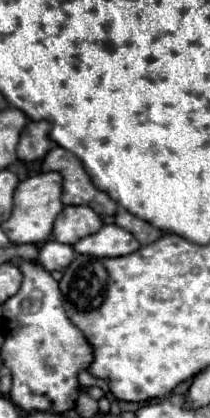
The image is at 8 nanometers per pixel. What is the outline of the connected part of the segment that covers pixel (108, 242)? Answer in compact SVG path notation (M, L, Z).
M103 225L95 235L87 235L83 239L79 239L77 247L73 245L73 249L77 249L77 253L81 255L95 255L95 257L121 257L121 255L129 255L131 251L137 251L141 245L139 241L123 227L119 225Z

